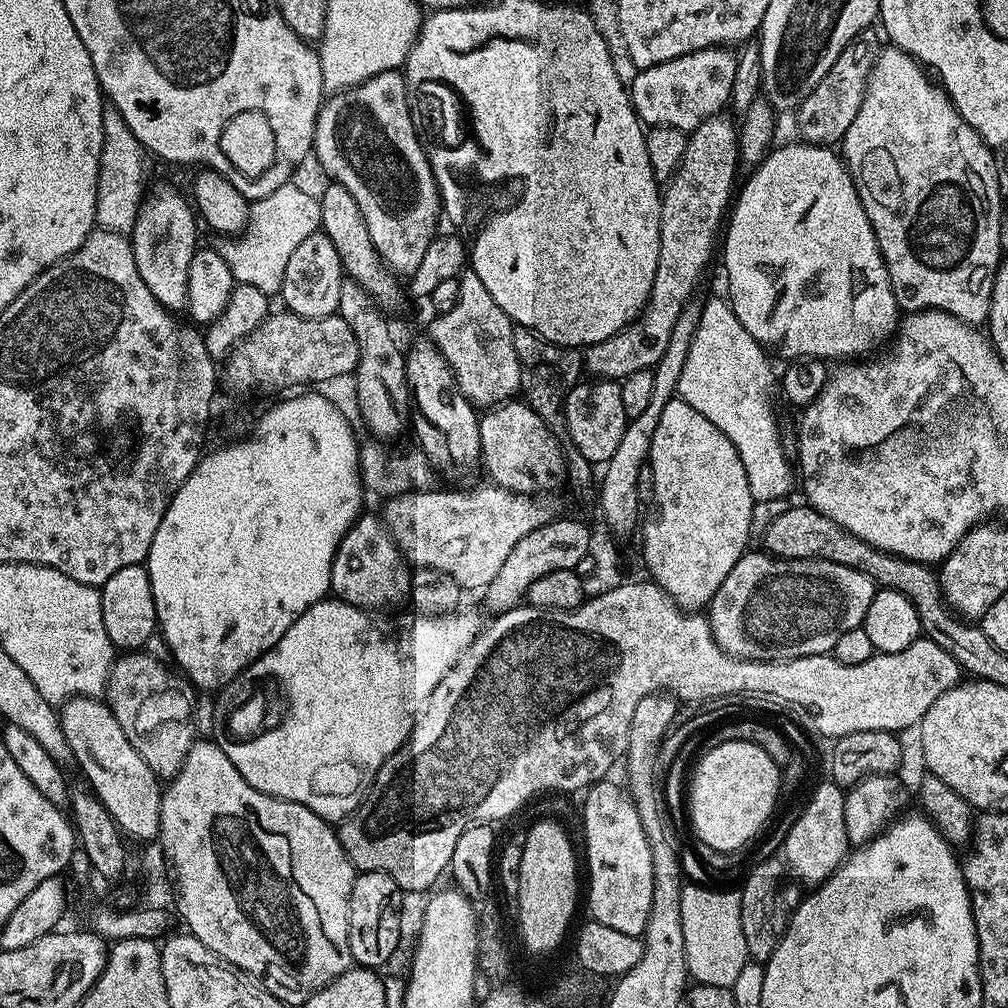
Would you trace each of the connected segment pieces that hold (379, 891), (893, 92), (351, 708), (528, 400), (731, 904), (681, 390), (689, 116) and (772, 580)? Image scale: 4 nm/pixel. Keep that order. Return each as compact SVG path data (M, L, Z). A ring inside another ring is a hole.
M361 872L350 894L350 954L359 967L380 970L400 944L400 888L381 872Z
M888 46L879 53L873 74L868 80L868 91L858 110L858 118L854 118L850 130L846 130L844 135L842 159L852 174L852 180L856 183L856 188L862 198L862 206L872 223L880 253L892 279L892 287L896 290L896 303L908 314L935 310L947 313L953 319L959 320L961 324L979 326L978 324L983 325L987 321L990 314L992 284L996 281L996 274L1002 263L1002 257L1000 257L1000 180L996 177L996 168L992 165L993 153L988 146L957 114L943 87L932 88L931 82L924 75L926 75L925 69L912 60L907 53L902 53L897 48Z
M325 598L317 604L311 604L300 617L282 634L282 638L268 652L264 652L253 664L245 668L231 684L228 685L220 700L220 713L217 714L215 743L223 748L226 758L234 762L238 774L254 786L254 790L276 796L279 800L298 802L314 814L329 822L343 822L360 806L361 794L367 793L376 779L378 770L391 756L400 749L416 724L416 717L423 712L428 699L444 675L455 667L456 663L472 647L481 631L482 623L472 612L460 612L457 616L420 616L401 636L391 636L371 611L348 604L339 598Z
M519 326L513 327L512 337L519 364L518 388L524 403L529 404L543 420L555 421L555 416L557 419L561 415L568 391L581 379L581 353L575 348L561 348L559 345L541 340L535 332L529 332L527 328Z
M685 883L680 889L680 914L689 977L697 984L731 988L750 960L746 934L742 934L739 891L719 892L716 888Z
M727 299L708 300L698 313L700 321L689 344L675 395L694 406L702 418L714 422L734 442L734 450L738 450L738 458L746 466L753 501L768 504L780 500L792 484L792 468L780 441L780 424L772 405L772 383L777 383L778 376L772 373L769 353L738 322Z
M719 47L703 48L690 55L680 55L670 62L655 64L654 67L643 68L637 71L635 78L630 82L628 90L632 102L633 113L639 117L641 123L647 127L663 127L678 129L685 134L691 134L710 119L715 119L723 107L730 102L729 94L733 88L734 72L737 69L737 57L726 56Z
M746 554L734 566L734 570L730 570L730 574L726 574L726 582L722 582L722 586L712 595L710 601L710 623L717 633L732 632L732 636L740 644L748 644L752 640L752 628L756 628L756 652L755 655L762 660L792 660L795 656L823 656L831 653L832 647L838 642L838 638L842 638L842 634L846 634L846 630L854 630L861 627L866 618L866 610L870 610L870 602L876 597L878 585L876 581L871 580L865 572L854 570L850 566L842 566L835 564L829 560L781 560L773 558L767 554L759 554L760 556L752 556Z

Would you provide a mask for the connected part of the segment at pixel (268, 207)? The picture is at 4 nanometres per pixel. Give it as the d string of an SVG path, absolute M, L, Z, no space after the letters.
M284 184L269 196L255 201L249 209L249 225L246 229L252 240L237 239L232 242L234 244L230 251L223 253L223 258L230 266L232 277L237 283L255 286L269 296L279 293L286 265L299 243L320 228L319 199L295 184Z

